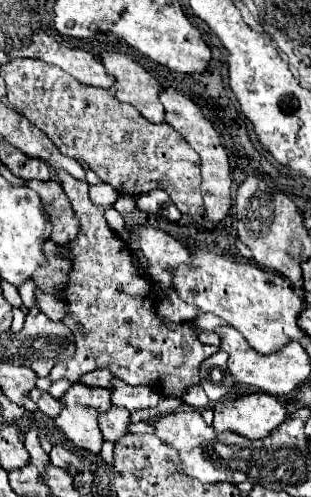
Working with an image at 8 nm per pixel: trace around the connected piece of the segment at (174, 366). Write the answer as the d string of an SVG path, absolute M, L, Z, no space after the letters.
M55 169L55 173L57 173L57 181L61 183L61 187L63 187L63 191L65 191L65 195L67 195L67 199L69 199L73 211L75 211L75 217L79 221L77 237L73 241L61 245L61 249L59 249L59 257L71 261L69 283L67 283L65 289L61 289L59 299L67 305L67 313L63 317L63 323L73 331L75 341L77 341L77 351L71 359L65 359L65 361L57 363L51 369L49 379L51 381L67 379L71 383L77 383L81 375L85 375L93 369L109 369L111 373L115 373L117 379L125 381L127 385L149 385L149 387L161 389L165 395L181 397L181 393L187 387L199 385L199 367L201 367L201 363L205 359L209 359L213 353L217 353L219 347L203 345L191 329L189 329L189 335L187 335L185 325L163 323L155 315L153 305L151 305L153 291L151 291L149 277L145 277L141 271L137 271L131 251L109 229L109 225L103 217L103 209L91 203L89 195L87 195L89 185L85 181L79 181L73 175L65 173L65 169Z

